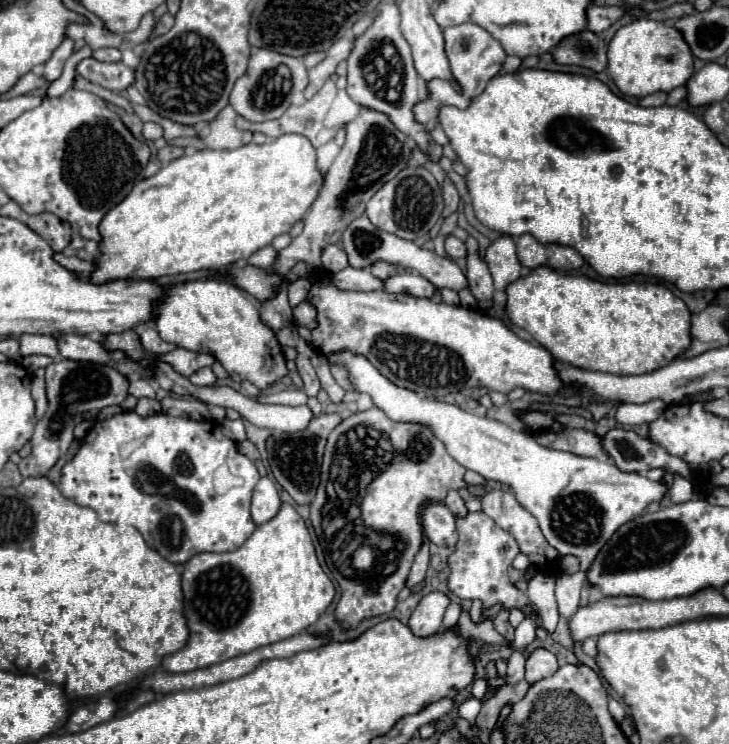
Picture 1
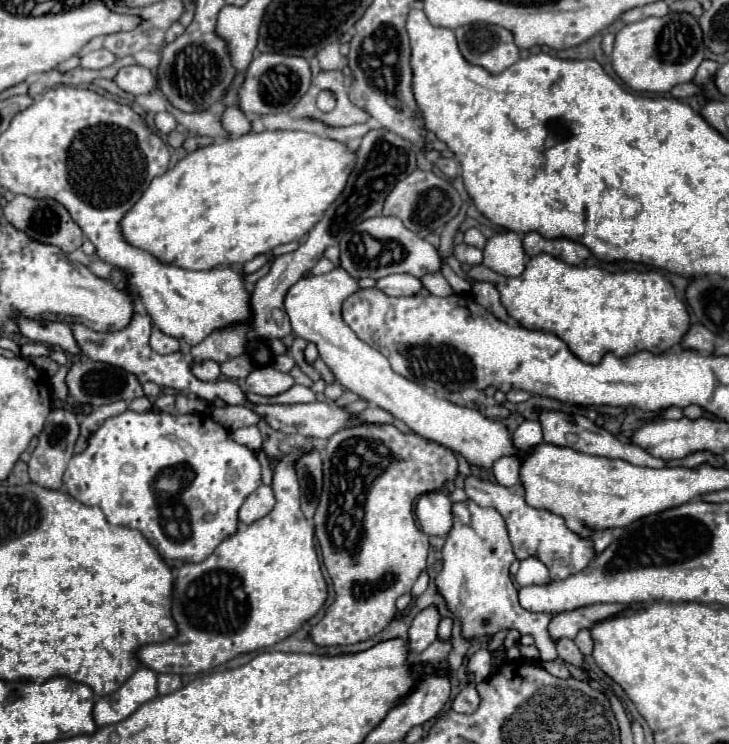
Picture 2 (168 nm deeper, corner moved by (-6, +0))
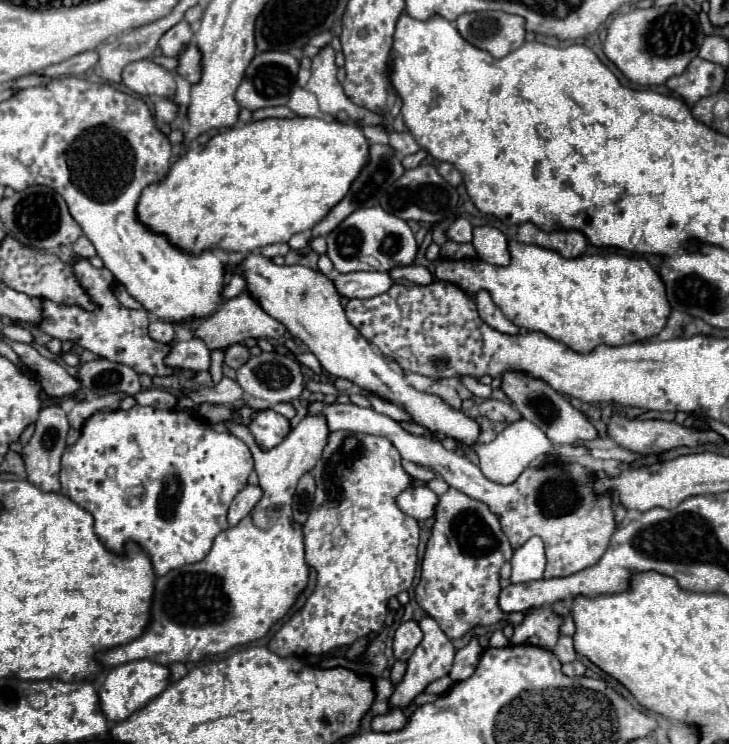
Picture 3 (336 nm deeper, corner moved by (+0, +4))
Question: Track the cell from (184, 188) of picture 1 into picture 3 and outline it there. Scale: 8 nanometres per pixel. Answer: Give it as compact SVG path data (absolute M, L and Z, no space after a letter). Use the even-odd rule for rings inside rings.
M295 117L295 119L263 119L263 121L251 121L243 127L231 127L225 133L219 133L215 137L211 137L205 145L195 145L189 147L189 151L185 151L169 169L169 173L161 179L155 181L151 185L147 185L141 193L141 199L137 203L137 219L153 233L165 235L169 239L171 245L175 245L177 249L189 253L189 255L199 255L211 247L219 247L223 251L235 251L235 253L251 253L257 247L265 247L271 243L287 243L295 233L301 231L309 231L313 225L317 225L327 211L337 205L343 197L345 191L349 191L353 179L357 177L357 171L361 171L361 167L365 165L365 159L369 159L369 151L367 151L369 143L363 137L361 129L357 125L347 125L347 123L339 123L339 121L323 121L323 119L313 119L313 117Z

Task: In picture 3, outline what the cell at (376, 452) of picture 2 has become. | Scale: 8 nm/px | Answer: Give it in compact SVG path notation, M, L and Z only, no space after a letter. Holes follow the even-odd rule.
M333 431L311 473L317 481L317 493L313 511L303 525L303 535L305 559L317 571L317 587L303 611L295 613L271 639L269 649L281 657L319 655L341 645L351 645L371 633L379 633L389 597L407 591L417 571L419 525L397 507L397 497L413 485L413 477L403 469L401 455L389 439L353 431Z

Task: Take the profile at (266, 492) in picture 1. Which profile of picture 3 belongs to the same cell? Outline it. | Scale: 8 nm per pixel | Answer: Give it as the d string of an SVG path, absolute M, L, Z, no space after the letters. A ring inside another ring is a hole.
M247 485L243 491L239 491L229 507L229 517L227 517L229 525L237 525L243 517L247 517L261 497L263 497L263 491L257 485Z

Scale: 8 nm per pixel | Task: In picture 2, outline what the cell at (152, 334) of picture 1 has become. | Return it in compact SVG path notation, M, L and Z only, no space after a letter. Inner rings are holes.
M153 327L153 335L151 335L151 347L157 351L157 353L175 353L179 351L179 339L175 337L169 337L165 333L161 333L157 327Z

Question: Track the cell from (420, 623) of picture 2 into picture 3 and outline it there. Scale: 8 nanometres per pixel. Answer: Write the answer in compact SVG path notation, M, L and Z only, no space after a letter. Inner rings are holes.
M415 619L411 621L405 621L397 631L395 631L395 641L393 641L393 651L395 651L395 657L401 659L401 661L407 661L415 647L421 643L423 639L423 631L419 627L419 623Z

